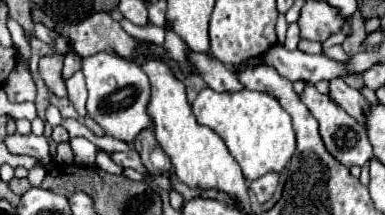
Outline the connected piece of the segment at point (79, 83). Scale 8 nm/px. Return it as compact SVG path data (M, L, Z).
M76 71L72 77L66 79L66 89L68 89L68 99L72 101L74 109L80 113L80 115L86 115L86 83L84 83L84 77L80 71Z

